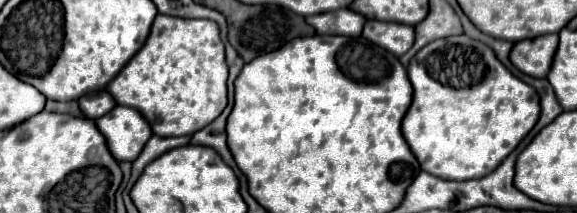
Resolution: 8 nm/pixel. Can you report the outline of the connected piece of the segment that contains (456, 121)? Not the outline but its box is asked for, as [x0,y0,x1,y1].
[402,35,540,181]

